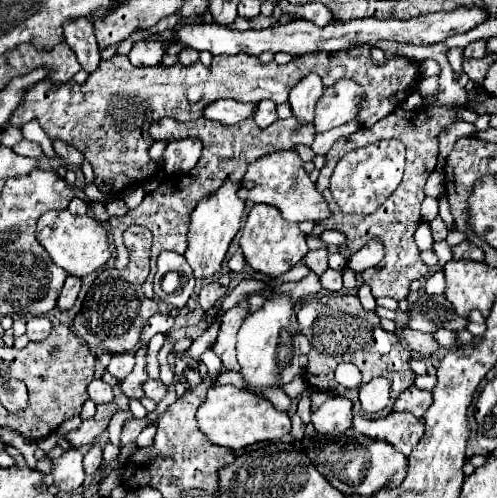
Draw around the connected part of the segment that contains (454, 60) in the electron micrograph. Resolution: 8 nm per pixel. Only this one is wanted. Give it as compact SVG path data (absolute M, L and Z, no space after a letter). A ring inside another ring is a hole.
M453 47L448 50L447 58L454 72L463 72L463 51L464 48Z

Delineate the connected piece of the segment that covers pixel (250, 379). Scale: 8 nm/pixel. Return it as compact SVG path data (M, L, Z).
M287 296L269 298L265 306L253 314L249 314L237 336L237 360L239 360L239 374L243 376L247 390L255 394L263 394L267 388L283 388L285 384L293 382L299 368L299 332L291 326L289 316L293 312L293 302Z

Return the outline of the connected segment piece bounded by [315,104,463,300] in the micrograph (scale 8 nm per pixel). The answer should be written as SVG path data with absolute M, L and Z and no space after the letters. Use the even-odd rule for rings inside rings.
M425 104L425 106L421 106L419 110L413 110L413 112L397 108L397 112L391 112L389 116L381 118L371 128L361 128L361 130L357 130L351 136L339 138L333 144L333 148L327 152L327 156L325 156L325 166L321 168L321 176L319 176L315 186L317 186L317 192L321 192L325 196L327 202L333 202L333 198L329 194L329 178L333 174L335 164L349 150L359 148L359 146L367 146L367 144L373 144L373 142L379 142L379 140L385 140L385 138L401 138L405 148L407 148L407 168L405 168L403 182L395 188L395 192L385 200L385 204L377 212L373 212L369 216L359 216L359 214L343 214L341 210L333 208L333 214L319 222L327 230L339 230L341 234L345 234L347 244L343 244L339 248L339 254L343 254L345 260L349 260L353 256L353 252L363 248L363 244L367 240L371 240L371 238L383 240L383 244L385 244L385 258L383 258L383 262L379 262L375 268L367 268L367 270L361 272L363 284L371 286L371 292L373 292L375 298L389 296L389 298L395 298L395 300L403 300L407 296L407 292L409 292L409 282L429 274L429 266L421 260L421 256L419 256L421 252L419 252L419 248L415 244L413 234L415 234L417 226L421 224L419 206L421 206L421 202L425 198L425 194L423 194L425 180L435 170L435 164L437 164L439 134L459 120L457 114L461 112L461 106L463 104L457 104L457 106L453 106L453 104L429 106L429 104Z

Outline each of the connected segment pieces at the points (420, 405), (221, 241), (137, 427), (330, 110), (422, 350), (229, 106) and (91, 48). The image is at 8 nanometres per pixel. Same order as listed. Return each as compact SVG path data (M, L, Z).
M413 386L413 388L409 388L407 392L403 392L403 394L397 398L393 410L411 412L413 416L421 418L421 416L425 414L425 410L431 406L431 402L433 402L431 392L425 392L425 390L419 390L417 386Z
M225 182L225 186L221 190L217 190L209 200L201 200L195 206L195 210L191 212L185 258L187 258L189 266L193 268L193 276L197 280L211 280L219 274L221 264L231 246L231 240L235 238L235 234L241 228L245 202L241 198L237 198L237 188L239 188L239 184Z
M135 418L127 420L127 422L123 424L121 444L123 444L123 446L127 446L129 442L135 442L135 440L137 440L137 436L139 436L139 432L141 432L145 426L147 426L147 420L145 420L145 418L143 418L143 420L135 420Z
M341 80L341 84L327 88L315 108L315 132L327 132L345 122L351 122L361 102L361 88L353 80Z
M405 328L403 332L403 338L409 346L409 350L413 350L415 354L421 354L421 356L431 356L439 350L439 344L437 340L433 338L433 334L427 334L427 332L417 332L417 330L411 330L411 328Z
M215 100L213 104L205 106L203 116L209 120L217 120L221 124L237 124L249 118L253 110L255 110L255 104L241 104L237 100Z
M73 20L73 24L65 24L65 40L75 50L77 60L85 72L91 74L99 68L101 56L97 42L93 40L91 20Z

